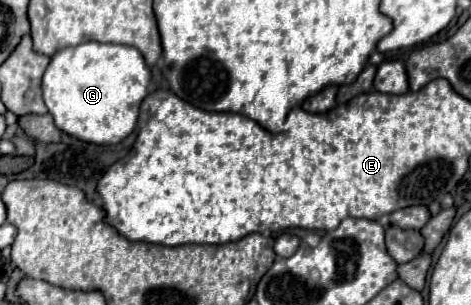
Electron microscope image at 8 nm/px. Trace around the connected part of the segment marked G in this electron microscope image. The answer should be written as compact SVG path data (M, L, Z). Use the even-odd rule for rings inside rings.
M87 41L51 57L43 75L43 99L61 131L87 143L111 145L135 129L149 83L151 71L137 47Z

